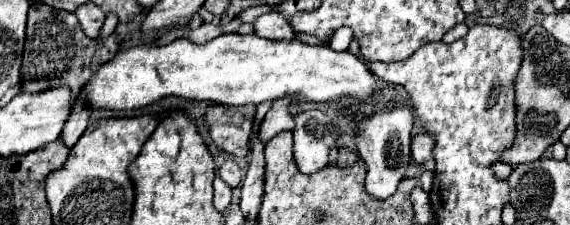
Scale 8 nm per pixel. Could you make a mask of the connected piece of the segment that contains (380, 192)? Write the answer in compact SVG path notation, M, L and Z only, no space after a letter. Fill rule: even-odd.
M395 105L391 109L379 111L371 115L371 119L359 125L359 139L357 139L357 153L361 161L367 165L365 175L365 189L375 199L387 199L397 191L399 181L405 177L411 161L409 143L411 143L411 127L413 127L413 113L407 105Z

